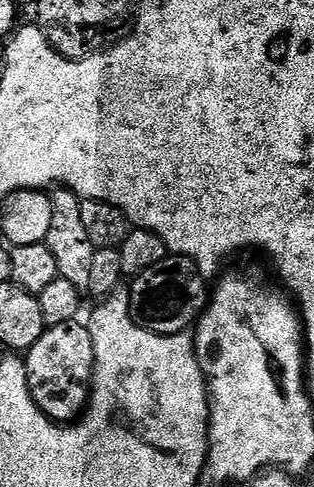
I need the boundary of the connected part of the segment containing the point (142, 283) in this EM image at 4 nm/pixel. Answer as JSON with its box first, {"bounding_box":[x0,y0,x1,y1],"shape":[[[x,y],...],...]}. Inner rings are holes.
{"bounding_box":[130,253,210,335],"shape":[[[172,253],[158,261],[158,265],[140,272],[130,283],[135,318],[160,335],[185,334],[203,315],[210,298],[210,283],[208,287],[200,267],[201,264],[190,256]]]}

